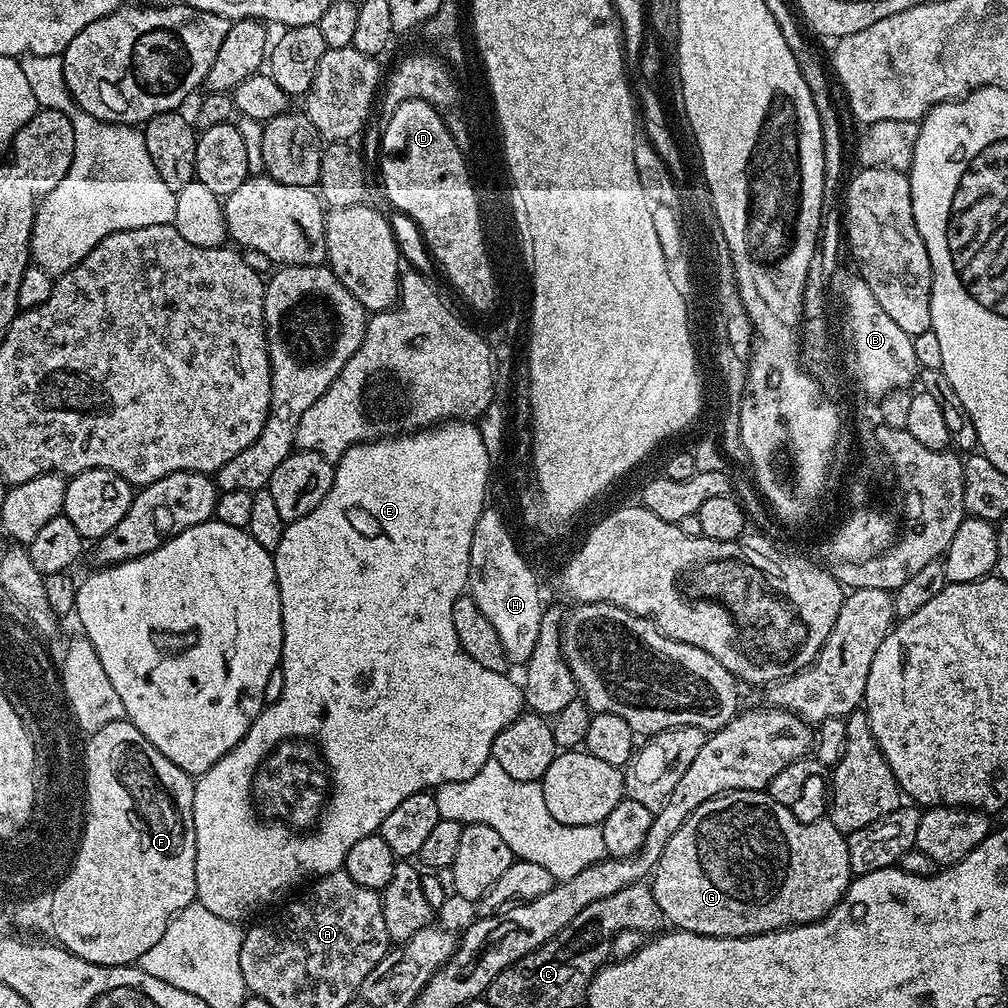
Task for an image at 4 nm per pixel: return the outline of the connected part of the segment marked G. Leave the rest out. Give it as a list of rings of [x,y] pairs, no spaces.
[[[742,790],[741,792],[724,792],[721,796],[710,798],[688,815],[686,822],[682,822],[682,826],[678,826],[678,830],[666,842],[666,850],[662,850],[662,858],[651,877],[650,887],[654,894],[654,902],[658,902],[665,921],[673,929],[681,932],[693,932],[699,936],[746,938],[747,936],[761,936],[767,932],[779,932],[781,928],[794,928],[798,924],[813,924],[831,912],[832,907],[846,894],[853,879],[850,850],[845,833],[837,830],[831,820],[821,818],[814,822],[802,822],[798,818],[794,818],[794,814],[790,810],[786,810],[786,806],[782,806],[782,802],[769,796],[767,791]]]

